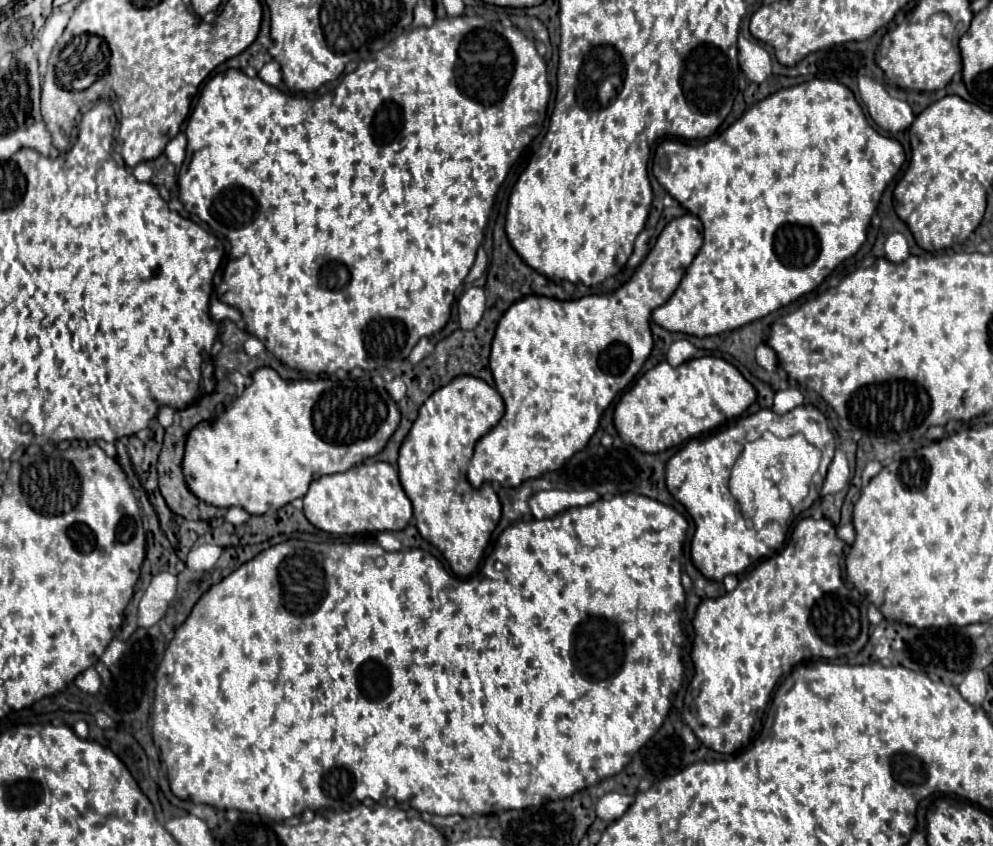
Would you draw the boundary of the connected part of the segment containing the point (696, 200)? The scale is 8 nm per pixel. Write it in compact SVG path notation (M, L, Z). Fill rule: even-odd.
M813 79L789 89L781 89L777 93L773 93L771 97L755 103L739 121L735 121L731 127L727 127L719 137L709 139L707 143L701 145L687 145L675 139L667 139L663 141L657 149L655 149L655 157L653 157L653 175L657 177L657 181L667 189L667 193L671 197L675 197L689 213L693 213L695 217L701 219L703 223L703 247L699 249L697 257L693 259L691 267L687 269L685 277L681 279L677 291L673 293L673 297L657 307L653 311L653 321L661 327L665 327L667 331L677 331L677 333L687 333L687 335L695 335L695 337L705 337L705 335L719 335L725 331L733 331L739 329L751 321L757 321L773 311L777 311L783 305L789 305L791 301L797 301L801 295L811 293L813 289L817 289L827 277L829 273L843 263L845 259L853 257L861 245L867 239L867 227L871 223L871 217L879 205L879 199L885 191L885 187L897 177L897 173L901 171L905 163L905 153L899 141L891 139L891 137L883 137L879 135L871 123L865 119L855 95L851 93L851 89L847 89L843 83L837 81L823 81L823 79Z

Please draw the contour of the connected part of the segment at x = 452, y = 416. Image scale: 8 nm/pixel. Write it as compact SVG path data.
M469 375L455 377L449 385L441 387L425 401L425 405L419 409L417 421L413 423L399 451L399 479L401 479L401 485L407 497L413 503L413 515L417 521L417 529L423 539L433 543L443 553L443 557L449 561L451 571L457 577L471 577L471 573L479 569L485 549L491 541L491 533L501 519L501 503L493 487L475 489L467 481L465 471L471 463L475 441L487 435L501 421L503 413L505 413L505 403L501 395L493 387L489 387L483 379L469 377Z

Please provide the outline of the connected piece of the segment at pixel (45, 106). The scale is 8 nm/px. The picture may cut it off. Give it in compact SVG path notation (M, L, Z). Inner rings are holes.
M47 77L43 83L41 113L53 137L53 145L59 149L59 153L67 151L71 145L71 133L75 129L79 107L73 101L73 93L57 85L55 77Z

